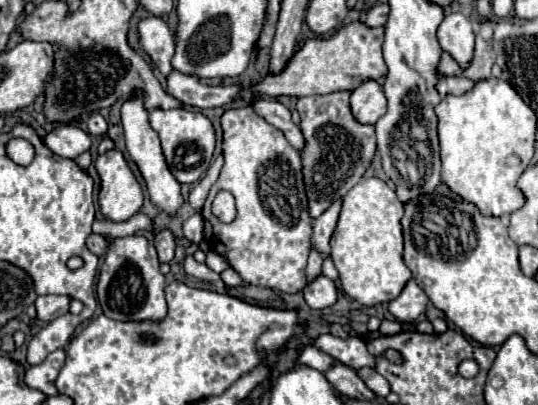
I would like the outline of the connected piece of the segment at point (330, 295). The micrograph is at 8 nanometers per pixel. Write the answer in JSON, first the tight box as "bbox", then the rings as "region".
{"bbox":[304,275,338,309],"region":[[[320,275],[316,281],[312,281],[312,285],[308,283],[304,287],[304,297],[310,309],[326,309],[338,301],[338,291],[334,281]]]}

